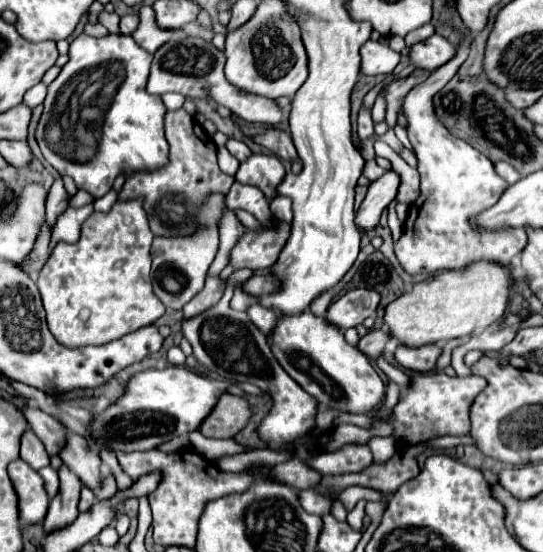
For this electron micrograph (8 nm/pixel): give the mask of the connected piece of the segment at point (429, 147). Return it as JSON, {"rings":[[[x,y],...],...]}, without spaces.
{"rings":[[[463,39],[457,55],[443,67],[435,69],[427,81],[413,87],[403,103],[403,115],[407,119],[409,141],[419,159],[421,187],[419,199],[411,205],[409,217],[403,223],[403,235],[395,243],[395,255],[401,267],[411,273],[435,273],[443,269],[459,269],[471,261],[487,259],[509,265],[527,243],[523,229],[483,229],[471,219],[499,201],[507,183],[495,173],[493,163],[473,149],[463,139],[455,139],[437,119],[433,111],[433,95],[455,75],[455,69],[467,59],[469,41]]]}

